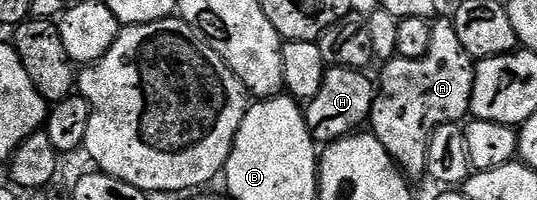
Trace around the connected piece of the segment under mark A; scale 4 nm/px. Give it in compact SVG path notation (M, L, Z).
M437 18L430 29L429 48L417 59L389 59L383 64L384 72L380 75L380 83L376 87L376 99L372 102L370 131L378 141L382 141L382 149L390 153L396 166L404 172L409 180L424 179L428 169L428 146L434 129L440 124L460 123L463 115L472 110L472 86L476 69L472 56L462 49L462 41L458 41L458 33L454 29L451 18Z

